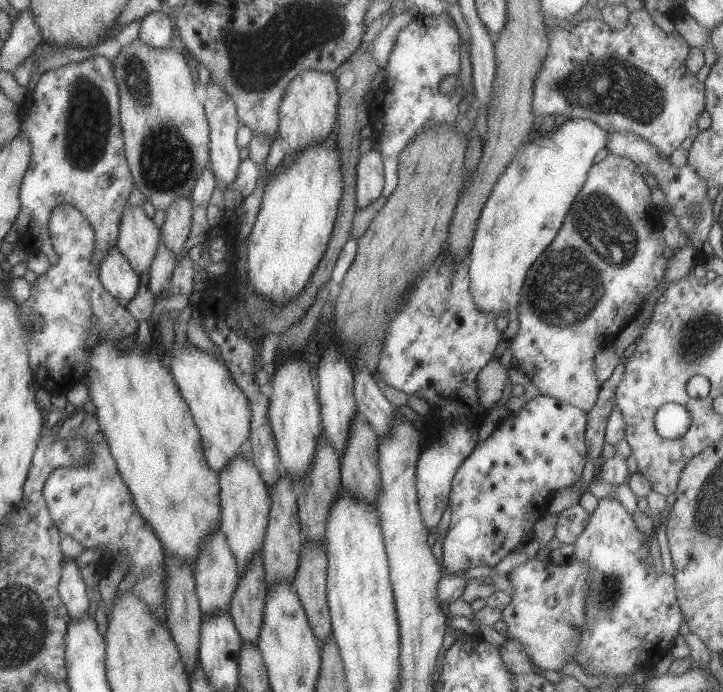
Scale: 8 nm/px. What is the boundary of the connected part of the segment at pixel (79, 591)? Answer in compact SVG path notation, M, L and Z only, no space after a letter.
M62 558L59 563L61 572L58 583L58 594L67 610L68 617L80 620L88 609L86 585L80 576L80 570L73 559Z

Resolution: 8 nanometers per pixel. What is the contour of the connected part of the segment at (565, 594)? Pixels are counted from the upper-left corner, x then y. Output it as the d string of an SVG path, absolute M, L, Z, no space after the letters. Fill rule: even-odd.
M534 556L531 560L517 566L507 575L508 590L512 591L509 605L502 611L501 620L507 625L506 637L519 642L526 651L527 657L535 667L542 670L558 671L561 666L569 663L578 651L578 642L584 624L584 603L588 590L588 571L583 564L575 560L555 566L549 558L541 560Z

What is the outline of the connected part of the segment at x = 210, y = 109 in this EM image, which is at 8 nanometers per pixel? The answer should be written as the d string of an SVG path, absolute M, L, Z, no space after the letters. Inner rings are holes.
M209 80L207 86L205 87L207 96L205 103L202 104L202 106L210 129L210 134L208 137L209 168L212 170L217 186L223 186L223 189L225 189L227 188L227 185L231 185L234 178L238 176L238 167L243 161L239 155L240 150L236 144L236 133L238 132L240 125L238 124L238 119L236 116L236 108L232 104L232 101L228 100L225 92L211 80Z

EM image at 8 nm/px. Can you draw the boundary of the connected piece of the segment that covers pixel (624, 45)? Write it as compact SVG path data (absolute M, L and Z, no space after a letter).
M644 9L629 14L628 23L622 30L612 32L601 20L581 20L576 26L568 26L555 22L552 32L548 35L548 52L542 63L541 69L535 78L532 91L532 114L534 124L541 122L545 116L562 116L565 121L571 119L586 119L597 124L605 133L628 133L645 140L651 144L656 152L663 157L669 158L685 138L696 138L699 130L696 120L704 110L704 84L696 80L695 76L688 72L684 66L688 55L689 46L687 42L677 33L665 34L659 26L655 26L651 16Z

